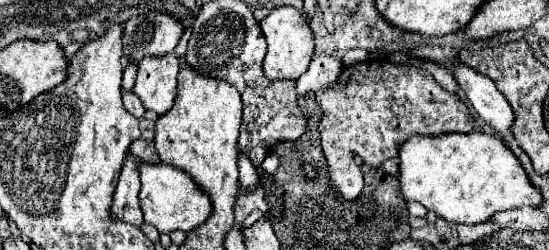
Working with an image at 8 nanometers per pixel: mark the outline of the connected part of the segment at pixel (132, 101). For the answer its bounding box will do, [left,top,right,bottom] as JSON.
[123,92,145,120]

